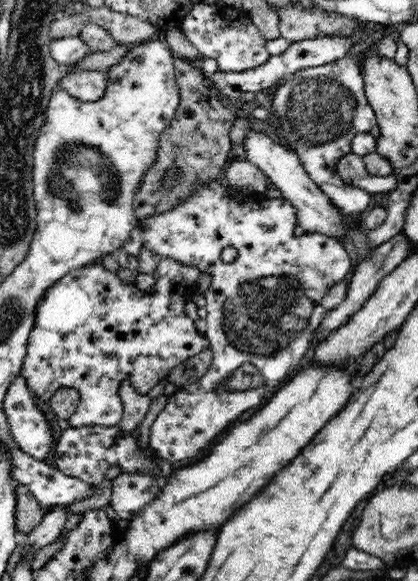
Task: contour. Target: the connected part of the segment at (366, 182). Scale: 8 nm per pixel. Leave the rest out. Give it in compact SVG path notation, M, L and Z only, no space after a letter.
M352 152L339 158L337 173L345 183L362 188L369 194L391 193L397 182L393 174L386 177L369 174L362 157Z

